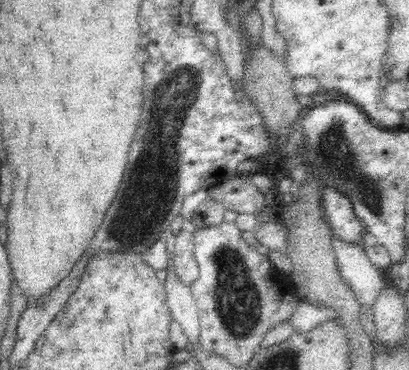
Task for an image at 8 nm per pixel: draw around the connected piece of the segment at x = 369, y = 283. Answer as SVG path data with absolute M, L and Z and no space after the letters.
M332 238L332 247L340 276L346 286L354 291L358 304L372 306L385 283L382 269L370 262L359 245Z

